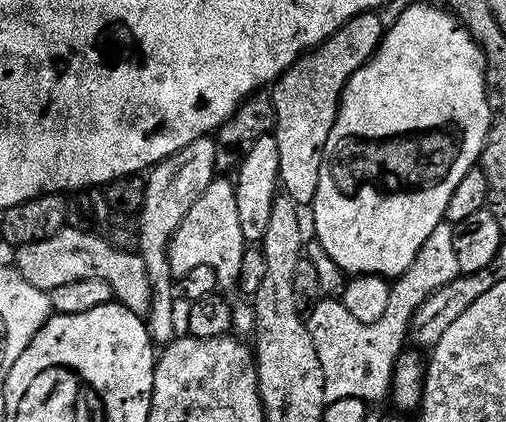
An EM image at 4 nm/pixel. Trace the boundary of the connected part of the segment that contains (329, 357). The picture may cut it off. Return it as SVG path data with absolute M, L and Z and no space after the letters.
M444 221L425 240L417 260L403 273L403 277L394 283L389 300L389 312L376 326L361 324L357 316L349 312L342 301L327 298L312 308L306 319L313 344L317 344L317 356L321 356L321 368L325 368L325 392L331 402L360 398L362 402L374 404L390 395L395 381L395 366L405 353L409 342L411 321L416 312L445 284L461 277L457 264L457 244L455 243L455 226Z

